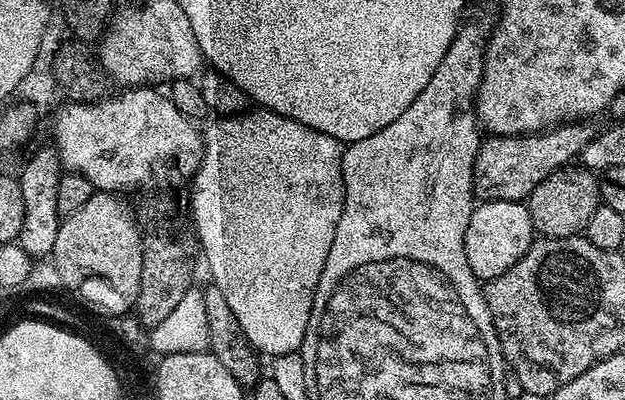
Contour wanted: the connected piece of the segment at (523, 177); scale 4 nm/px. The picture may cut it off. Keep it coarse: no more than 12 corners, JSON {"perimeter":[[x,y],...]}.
{"perimeter":[[583,120],[487,136],[475,196],[522,202],[597,133]]}

